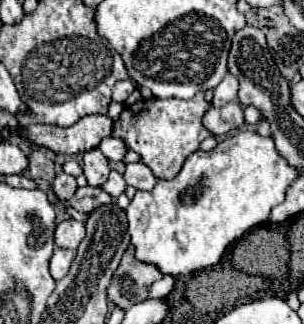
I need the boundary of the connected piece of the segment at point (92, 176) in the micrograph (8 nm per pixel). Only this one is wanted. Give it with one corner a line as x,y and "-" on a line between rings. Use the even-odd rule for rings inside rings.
89,150
83,154
83,172
89,186
101,186
109,176
107,158
99,150

